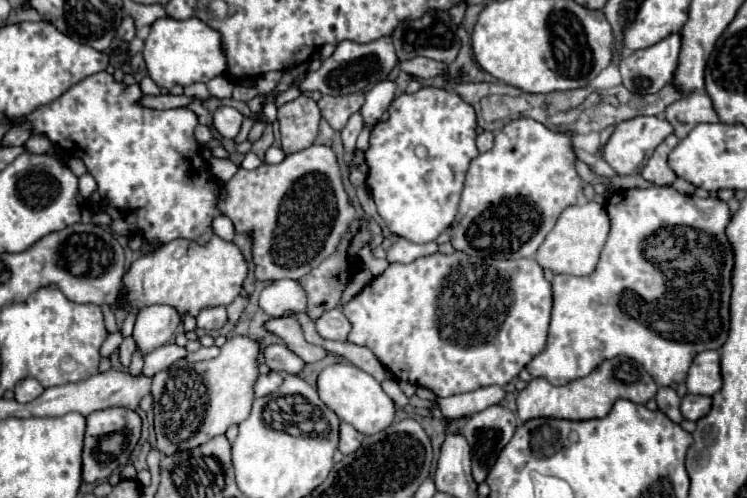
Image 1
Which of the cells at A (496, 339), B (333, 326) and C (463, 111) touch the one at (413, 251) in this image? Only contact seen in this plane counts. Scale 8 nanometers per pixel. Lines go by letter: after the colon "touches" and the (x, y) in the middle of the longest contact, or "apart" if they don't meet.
A: touches (415, 259)
B: apart
C: touches (414, 242)

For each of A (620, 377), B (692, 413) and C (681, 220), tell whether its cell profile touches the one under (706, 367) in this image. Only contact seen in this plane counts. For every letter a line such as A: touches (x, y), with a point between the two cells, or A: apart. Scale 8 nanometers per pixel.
A: apart
B: touches (699, 394)
C: touches (693, 359)

